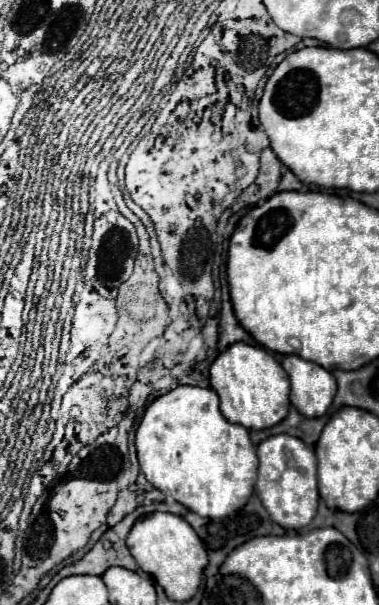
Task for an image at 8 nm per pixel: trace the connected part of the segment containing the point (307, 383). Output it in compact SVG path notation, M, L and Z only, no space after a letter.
M284 356L282 366L290 376L290 402L296 406L296 410L306 418L324 416L336 394L336 378L322 366L300 356Z

